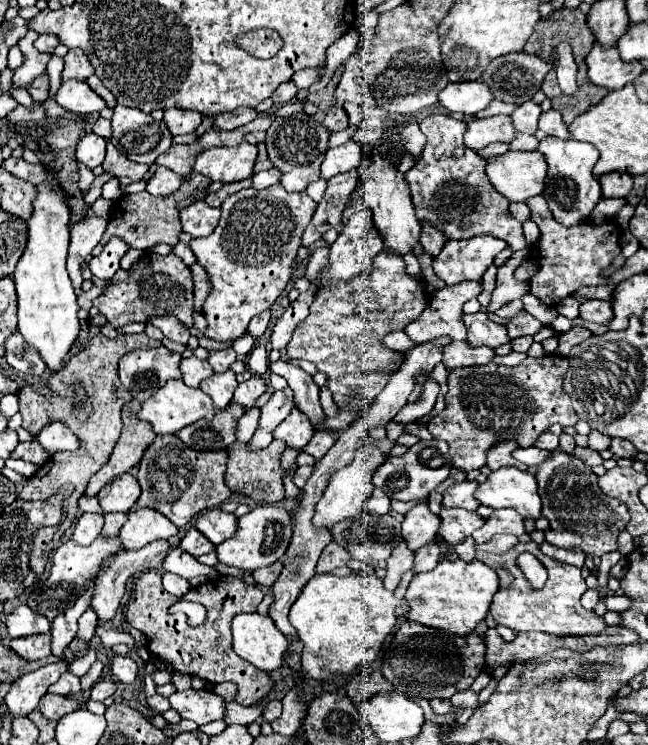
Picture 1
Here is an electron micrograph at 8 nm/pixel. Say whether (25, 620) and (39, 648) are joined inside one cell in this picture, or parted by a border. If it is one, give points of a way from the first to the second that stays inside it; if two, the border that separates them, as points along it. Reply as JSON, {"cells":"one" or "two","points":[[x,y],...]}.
{"cells":"two","points":[[9,639],[50,633]]}

